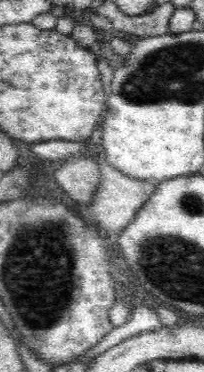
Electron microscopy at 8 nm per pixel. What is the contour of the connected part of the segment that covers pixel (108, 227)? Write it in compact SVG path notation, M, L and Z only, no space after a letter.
M105 160L99 165L101 181L93 194L93 201L87 208L89 218L97 222L101 231L109 235L120 234L136 216L139 208L154 194L156 184L152 181L138 180L122 174Z

